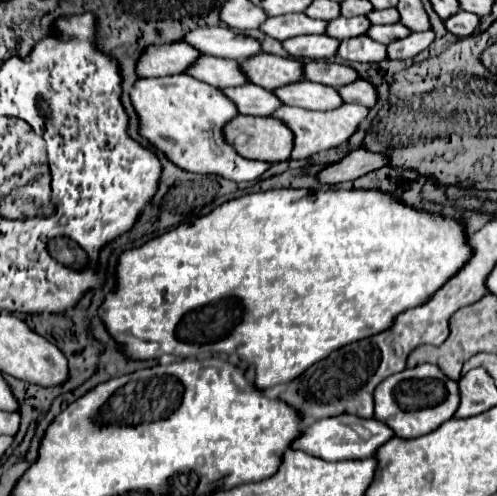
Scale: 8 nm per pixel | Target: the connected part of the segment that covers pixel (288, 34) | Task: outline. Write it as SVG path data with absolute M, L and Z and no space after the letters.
M286 14L276 18L266 18L260 26L260 30L274 38L274 40L286 40L300 34L324 34L326 22L324 20L312 20L306 14Z

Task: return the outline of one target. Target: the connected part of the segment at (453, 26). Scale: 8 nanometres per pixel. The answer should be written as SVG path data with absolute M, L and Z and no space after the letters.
M458 10L458 14L454 14L454 16L450 16L450 18L444 20L446 30L450 30L458 38L470 36L476 30L478 24L480 24L480 18L476 14L468 14L464 10Z

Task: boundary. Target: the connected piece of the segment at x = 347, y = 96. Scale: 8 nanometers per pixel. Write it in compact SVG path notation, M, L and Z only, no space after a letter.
M356 80L352 84L346 84L338 88L338 94L342 96L344 102L362 104L366 108L372 108L376 104L376 88L366 80Z

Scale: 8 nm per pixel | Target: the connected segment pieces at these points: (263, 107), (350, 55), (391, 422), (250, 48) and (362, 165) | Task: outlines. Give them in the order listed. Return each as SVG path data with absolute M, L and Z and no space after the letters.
M252 84L224 88L222 94L236 106L238 114L242 116L270 116L276 108L282 106L282 102L270 90Z
M360 36L342 40L336 54L350 62L380 62L386 58L384 50L386 50L384 44L372 42L368 36Z
M420 364L392 374L374 390L374 418L384 422L394 436L410 440L436 430L440 424L452 418L458 406L458 382L446 378L438 366Z
M226 26L196 28L184 36L186 44L192 44L200 54L210 54L218 58L230 58L242 62L252 54L260 52L260 44L254 38L236 34Z
M358 148L352 150L348 156L344 156L340 162L326 166L316 180L320 184L340 184L340 182L348 182L348 180L356 180L366 172L378 170L384 166L384 158L380 158L380 154L368 154L366 150Z

